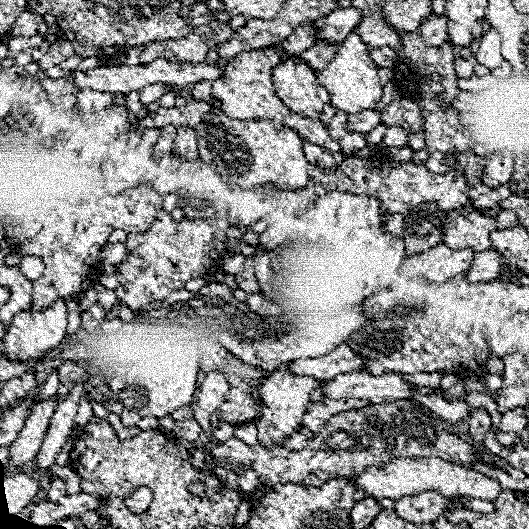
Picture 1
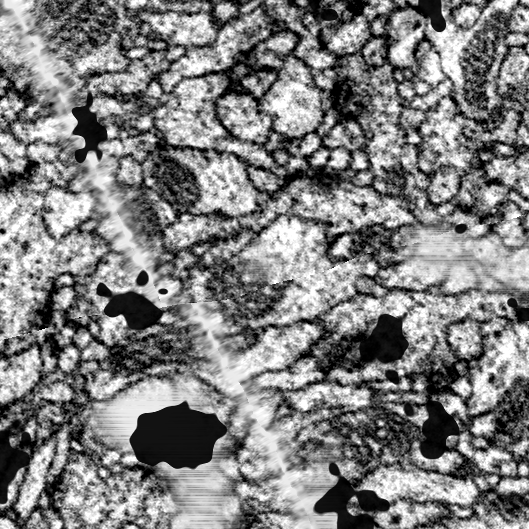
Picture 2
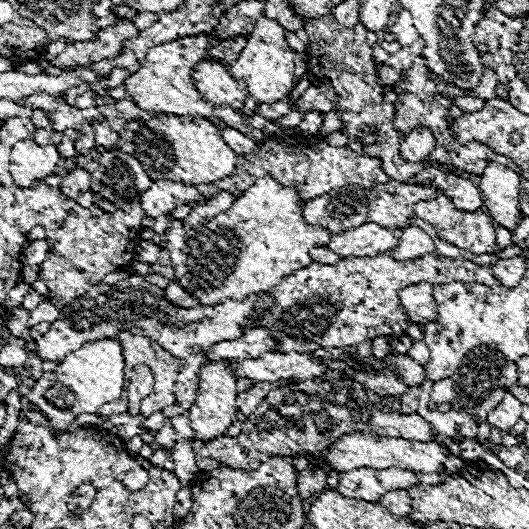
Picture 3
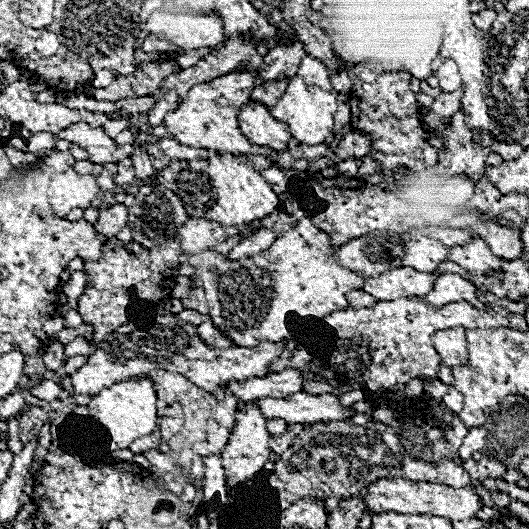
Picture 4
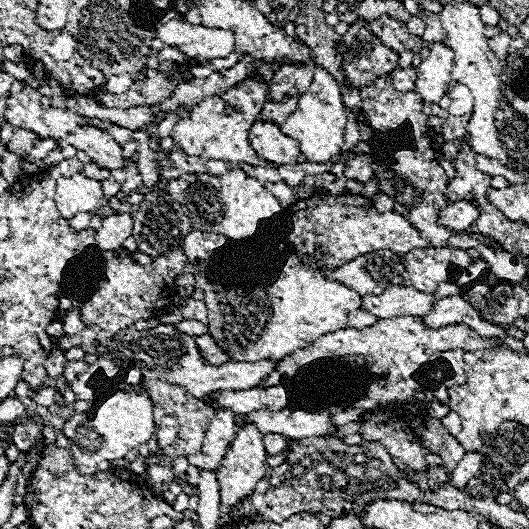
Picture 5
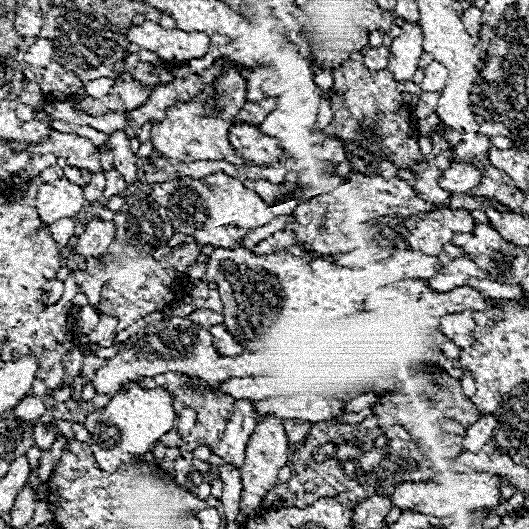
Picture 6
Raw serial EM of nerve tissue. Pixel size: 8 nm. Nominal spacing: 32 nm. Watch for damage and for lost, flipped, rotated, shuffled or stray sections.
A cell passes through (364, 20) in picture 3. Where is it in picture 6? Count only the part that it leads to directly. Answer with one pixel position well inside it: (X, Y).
(404, 64)

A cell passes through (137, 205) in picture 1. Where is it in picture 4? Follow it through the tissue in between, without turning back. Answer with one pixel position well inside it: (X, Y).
(19, 270)

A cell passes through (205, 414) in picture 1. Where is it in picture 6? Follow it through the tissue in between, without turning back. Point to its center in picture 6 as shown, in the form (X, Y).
(185, 423)

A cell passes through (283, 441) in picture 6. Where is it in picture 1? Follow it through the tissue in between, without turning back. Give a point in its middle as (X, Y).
(285, 397)

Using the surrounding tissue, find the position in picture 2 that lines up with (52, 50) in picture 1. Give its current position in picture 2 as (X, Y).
(2, 104)

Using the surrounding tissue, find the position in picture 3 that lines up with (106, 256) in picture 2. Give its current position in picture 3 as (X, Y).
(75, 210)

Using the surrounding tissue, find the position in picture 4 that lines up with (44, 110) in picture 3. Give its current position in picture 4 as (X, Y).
(85, 144)

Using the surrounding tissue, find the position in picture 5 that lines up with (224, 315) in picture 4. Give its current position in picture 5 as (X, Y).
(225, 328)

